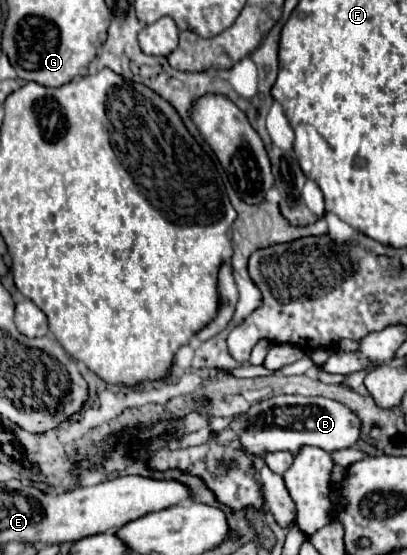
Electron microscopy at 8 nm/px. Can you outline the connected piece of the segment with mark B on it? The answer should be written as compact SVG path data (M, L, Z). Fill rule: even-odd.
M276 395L256 403L248 413L238 415L230 427L240 437L242 447L254 455L280 449L298 453L302 445L314 445L330 453L352 447L360 439L360 417L350 407L326 397Z

